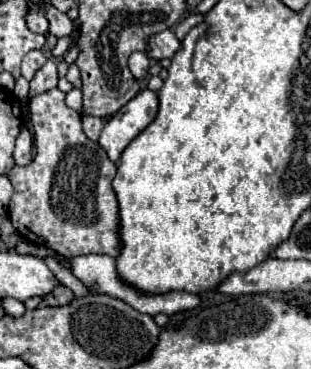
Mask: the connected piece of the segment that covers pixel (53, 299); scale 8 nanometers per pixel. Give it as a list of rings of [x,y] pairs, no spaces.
[[[57,285],[49,295],[45,297],[31,297],[25,301],[27,309],[35,307],[51,307],[51,305],[67,305],[73,299],[73,291],[67,289],[65,285]]]

